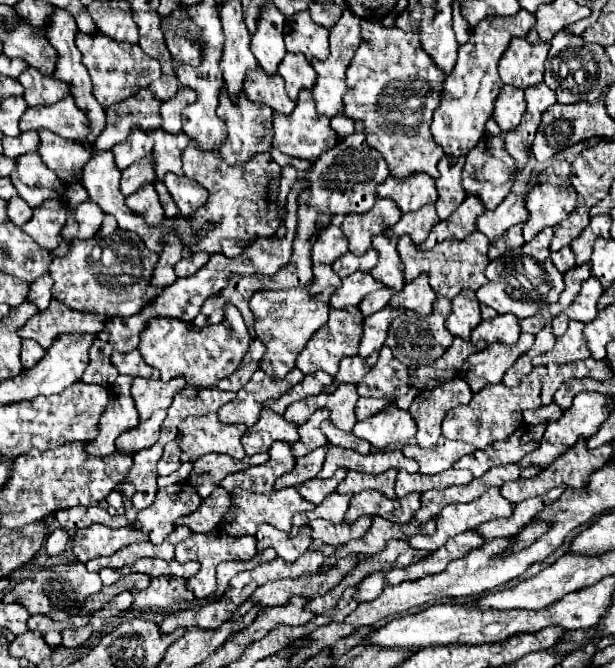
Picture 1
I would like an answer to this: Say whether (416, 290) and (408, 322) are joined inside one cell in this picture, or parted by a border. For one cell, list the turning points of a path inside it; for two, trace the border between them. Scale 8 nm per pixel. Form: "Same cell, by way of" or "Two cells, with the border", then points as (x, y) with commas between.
Two cells, with the border (399, 311), (412, 310), (412, 312), (417, 312), (423, 315), (431, 314), (433, 310), (433, 303), (435, 302), (436, 296)

